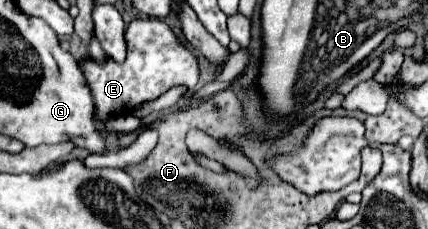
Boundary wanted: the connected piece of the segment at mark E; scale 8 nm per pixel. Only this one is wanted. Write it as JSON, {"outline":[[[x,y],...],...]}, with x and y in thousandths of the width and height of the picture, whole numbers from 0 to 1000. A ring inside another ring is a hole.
{"outline":[[[320,79],[297,105],[292,131],[297,183],[297,253],[287,271],[269,271],[264,253],[245,253],[227,271],[217,253],[199,253],[185,271],[203,367],[222,445],[222,524],[236,533],[259,507],[306,498],[325,454],[371,428],[390,393],[409,376],[432,376],[451,393],[465,349],[465,262],[446,227],[437,192],[428,192],[409,140],[367,79]]]}

